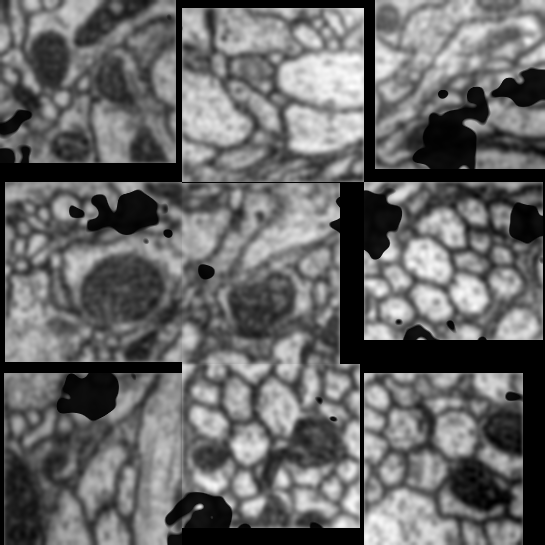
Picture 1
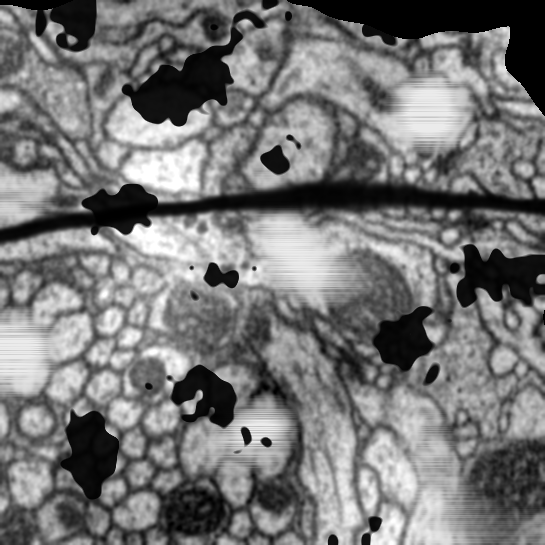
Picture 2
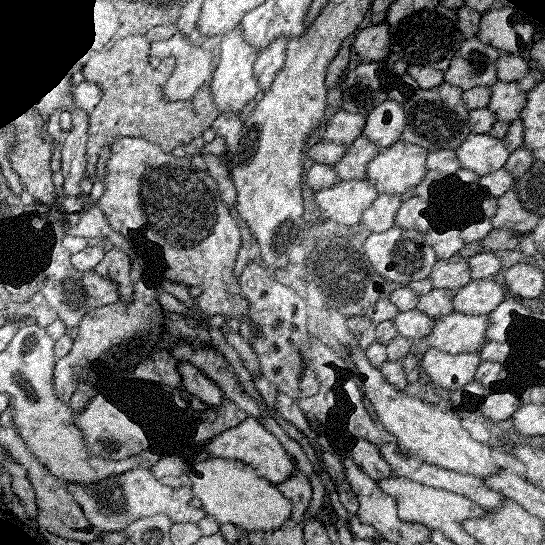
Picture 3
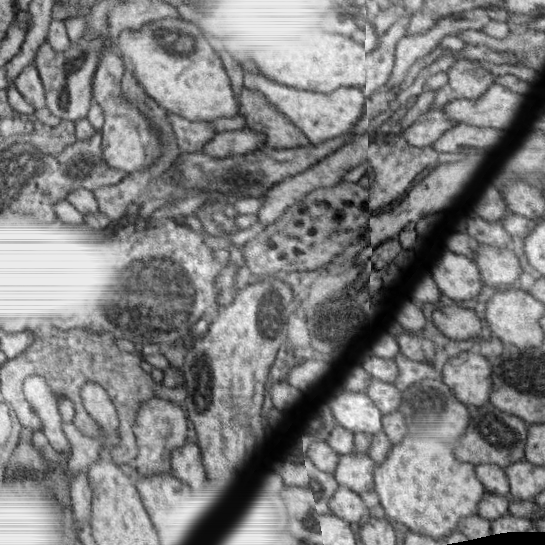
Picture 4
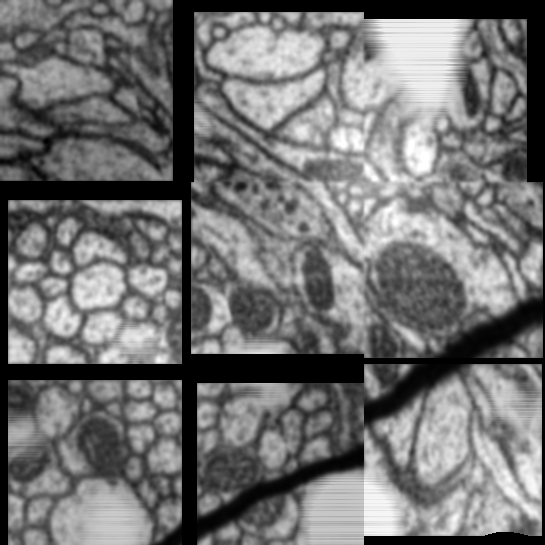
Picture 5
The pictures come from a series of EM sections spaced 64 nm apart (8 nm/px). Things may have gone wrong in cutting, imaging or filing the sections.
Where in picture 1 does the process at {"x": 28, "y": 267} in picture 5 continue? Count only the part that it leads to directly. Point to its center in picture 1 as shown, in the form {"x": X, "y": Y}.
{"x": 499, "y": 255}

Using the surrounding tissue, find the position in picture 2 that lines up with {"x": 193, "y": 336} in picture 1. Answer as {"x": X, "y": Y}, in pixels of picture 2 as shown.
{"x": 270, "y": 343}

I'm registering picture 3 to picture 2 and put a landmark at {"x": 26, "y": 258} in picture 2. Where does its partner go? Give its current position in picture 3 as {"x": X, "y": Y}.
{"x": 447, "y": 418}

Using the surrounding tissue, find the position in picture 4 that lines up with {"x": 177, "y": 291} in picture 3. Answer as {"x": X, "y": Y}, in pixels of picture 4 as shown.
{"x": 180, "y": 215}

